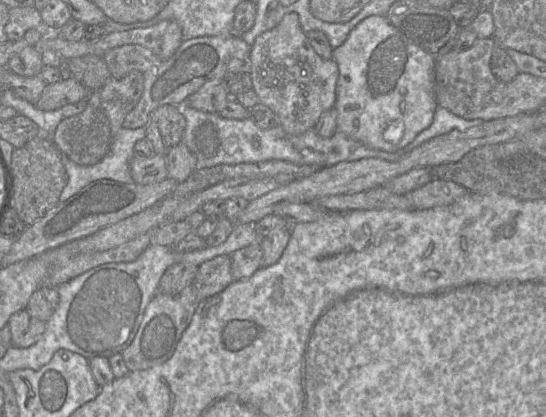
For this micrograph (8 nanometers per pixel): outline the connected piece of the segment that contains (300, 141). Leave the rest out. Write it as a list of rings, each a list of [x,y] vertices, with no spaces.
[[[187,103],[176,106],[179,106],[186,120],[182,141],[195,155],[197,170],[217,165],[237,165],[268,160],[282,160],[297,165],[312,165],[317,168],[329,167],[342,161],[356,161],[371,157],[395,161],[405,153],[436,136],[453,130],[463,131],[484,122],[482,119],[465,119],[437,105],[432,124],[421,131],[408,146],[396,152],[385,152],[370,148],[338,131],[328,138],[321,137],[315,128],[299,135],[291,135],[285,132],[281,126],[261,129],[251,117],[243,120],[229,119],[220,116],[218,113],[194,109]]]

